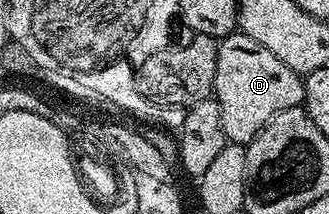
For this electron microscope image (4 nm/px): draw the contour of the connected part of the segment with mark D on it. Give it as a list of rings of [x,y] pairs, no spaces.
[[[236,30],[218,41],[217,74],[213,99],[221,110],[221,130],[232,144],[250,144],[252,138],[281,110],[297,108],[303,104],[304,77],[289,70],[277,54],[265,50],[261,42],[244,36]]]

